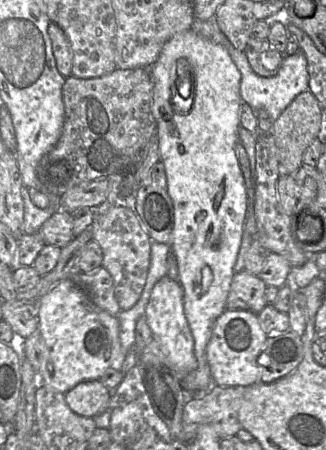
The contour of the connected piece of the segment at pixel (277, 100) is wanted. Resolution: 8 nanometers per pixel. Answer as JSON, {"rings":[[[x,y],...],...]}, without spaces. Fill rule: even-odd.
{"rings":[[[214,17],[211,41],[221,44],[227,49],[233,62],[240,71],[240,96],[242,101],[247,103],[253,110],[265,110],[268,113],[271,122],[276,121],[297,95],[308,90],[309,74],[307,58],[301,49],[293,55],[284,57],[282,66],[276,75],[272,77],[262,77],[252,70],[245,52],[236,49],[221,32]]]}

